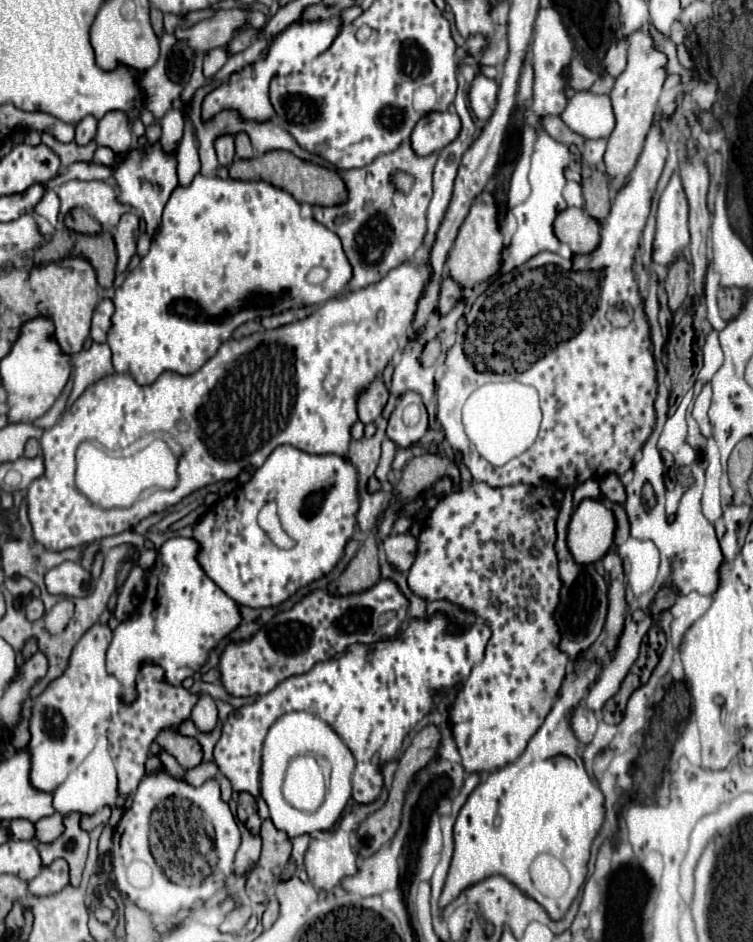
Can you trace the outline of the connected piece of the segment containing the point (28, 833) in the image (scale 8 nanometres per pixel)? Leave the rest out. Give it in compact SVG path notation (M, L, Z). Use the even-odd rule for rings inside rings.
M12 820L10 832L14 834L16 840L34 840L34 836L36 836L36 828L28 820Z

